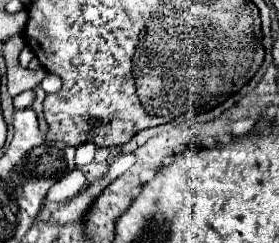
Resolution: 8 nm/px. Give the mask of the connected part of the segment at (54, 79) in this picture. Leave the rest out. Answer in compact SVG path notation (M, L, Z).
M45 71L46 76L44 81L42 81L42 89L46 91L46 93L56 93L60 87L62 87L62 81L58 79L57 75L50 73L49 71Z

